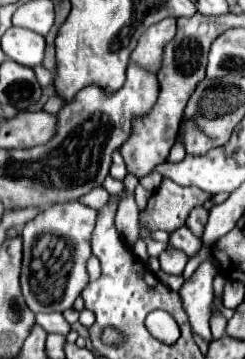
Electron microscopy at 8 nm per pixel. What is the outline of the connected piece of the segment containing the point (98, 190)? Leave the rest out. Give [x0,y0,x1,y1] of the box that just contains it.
[77,187,109,209]

